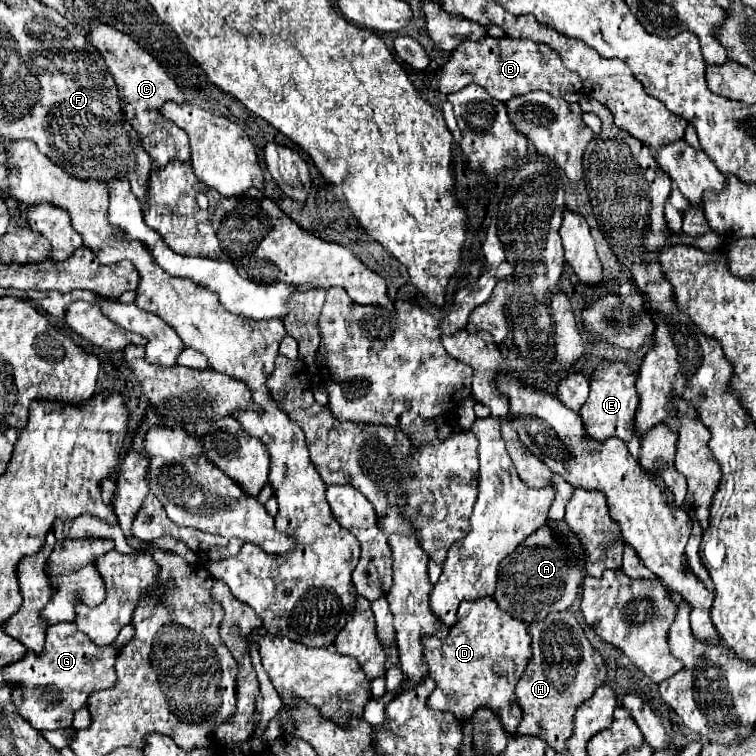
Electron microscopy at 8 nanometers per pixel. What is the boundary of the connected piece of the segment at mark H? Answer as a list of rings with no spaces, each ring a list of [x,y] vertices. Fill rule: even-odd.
[[[570,610],[550,612],[544,622],[530,624],[528,632],[532,636],[532,660],[514,690],[516,704],[522,710],[516,736],[538,736],[552,750],[564,752],[564,744],[572,736],[574,714],[578,706],[604,684],[606,666]]]

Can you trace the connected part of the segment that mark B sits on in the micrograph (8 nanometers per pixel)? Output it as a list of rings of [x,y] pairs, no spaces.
[[[484,36],[482,40],[476,42],[474,40],[460,42],[452,50],[450,60],[442,66],[442,70],[432,76],[424,76],[424,82],[430,88],[436,88],[444,94],[452,94],[474,82],[486,88],[488,94],[500,102],[508,102],[514,96],[522,96],[532,90],[544,90],[550,96],[568,102],[578,102],[584,96],[580,76],[562,64],[562,58],[554,48],[532,40],[490,38],[490,36]]]

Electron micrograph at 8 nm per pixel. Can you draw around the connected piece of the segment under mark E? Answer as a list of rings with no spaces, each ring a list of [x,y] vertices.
[[[602,362],[590,380],[590,396],[580,410],[584,420],[586,434],[594,440],[606,440],[616,436],[624,442],[630,442],[636,436],[634,430],[634,416],[638,408],[638,394],[636,394],[636,374],[622,362]]]

